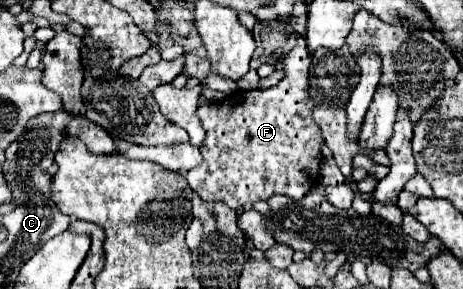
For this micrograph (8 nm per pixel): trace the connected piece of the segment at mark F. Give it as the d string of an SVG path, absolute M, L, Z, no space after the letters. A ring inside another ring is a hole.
M297 36L295 48L283 56L283 68L287 76L273 88L267 90L251 90L251 92L235 92L225 100L213 104L203 102L197 108L197 118L201 120L207 136L201 146L203 162L187 172L191 188L199 194L203 202L223 202L231 210L241 208L247 202L267 200L273 194L283 194L293 200L303 198L317 182L319 164L321 164L321 130L311 118L311 110L315 106L309 96L309 66L311 54L307 50L305 38Z

